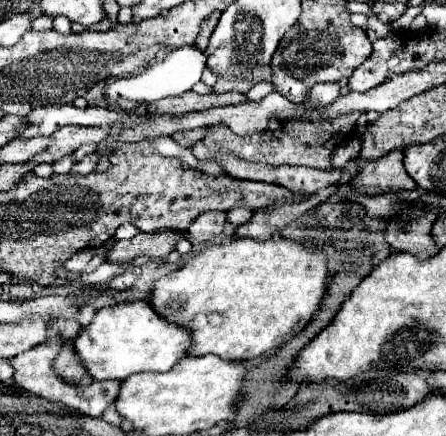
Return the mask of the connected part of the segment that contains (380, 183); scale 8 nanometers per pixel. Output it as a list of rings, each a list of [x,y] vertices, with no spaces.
[[[394,149],[388,155],[364,161],[362,171],[352,179],[352,185],[366,195],[380,195],[394,189],[416,189],[414,179],[404,169],[404,149]]]

